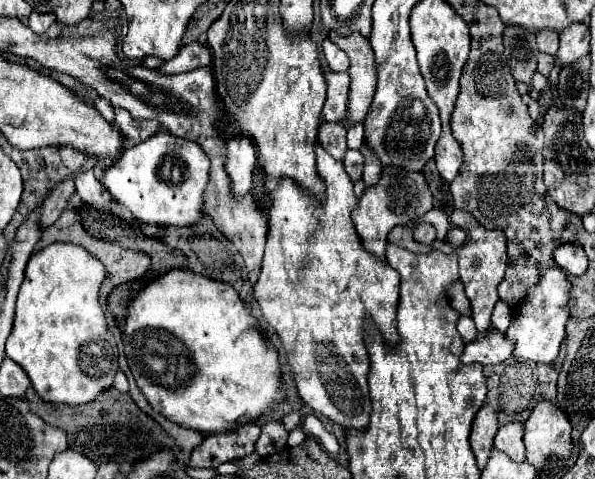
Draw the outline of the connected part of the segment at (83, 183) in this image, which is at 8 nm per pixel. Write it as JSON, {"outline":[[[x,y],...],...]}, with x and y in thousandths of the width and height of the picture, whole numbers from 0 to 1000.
{"outline":[[[155,353],[148,357],[134,357],[124,365],[124,390],[128,403],[138,411],[141,424],[168,436],[168,441],[185,441],[185,403],[171,390],[171,382],[158,370]]]}

